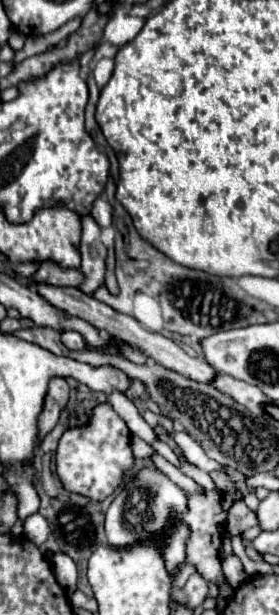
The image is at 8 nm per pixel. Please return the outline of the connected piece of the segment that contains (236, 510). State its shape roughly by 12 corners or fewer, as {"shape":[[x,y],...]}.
{"shape":[[243,499],[233,501],[227,523],[231,533],[257,525],[257,515]]}

